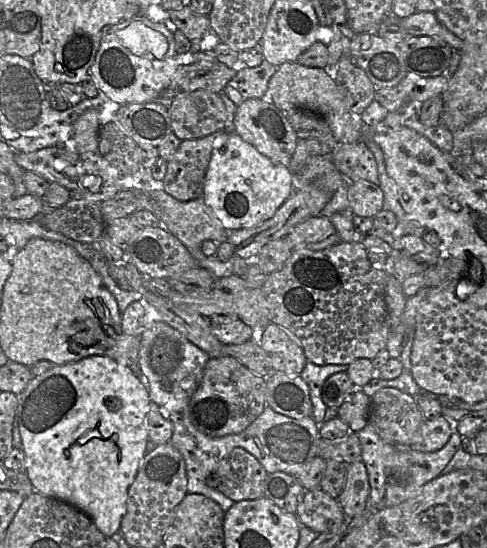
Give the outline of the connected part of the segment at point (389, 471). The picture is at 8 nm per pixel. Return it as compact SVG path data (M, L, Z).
M369 423L356 434L361 444L362 460L368 472L369 507L376 507L376 510L397 505L416 496L426 483L442 474L444 467L460 448L462 438L456 431L451 434L448 442L441 449L421 452L412 449L408 444L387 443Z

